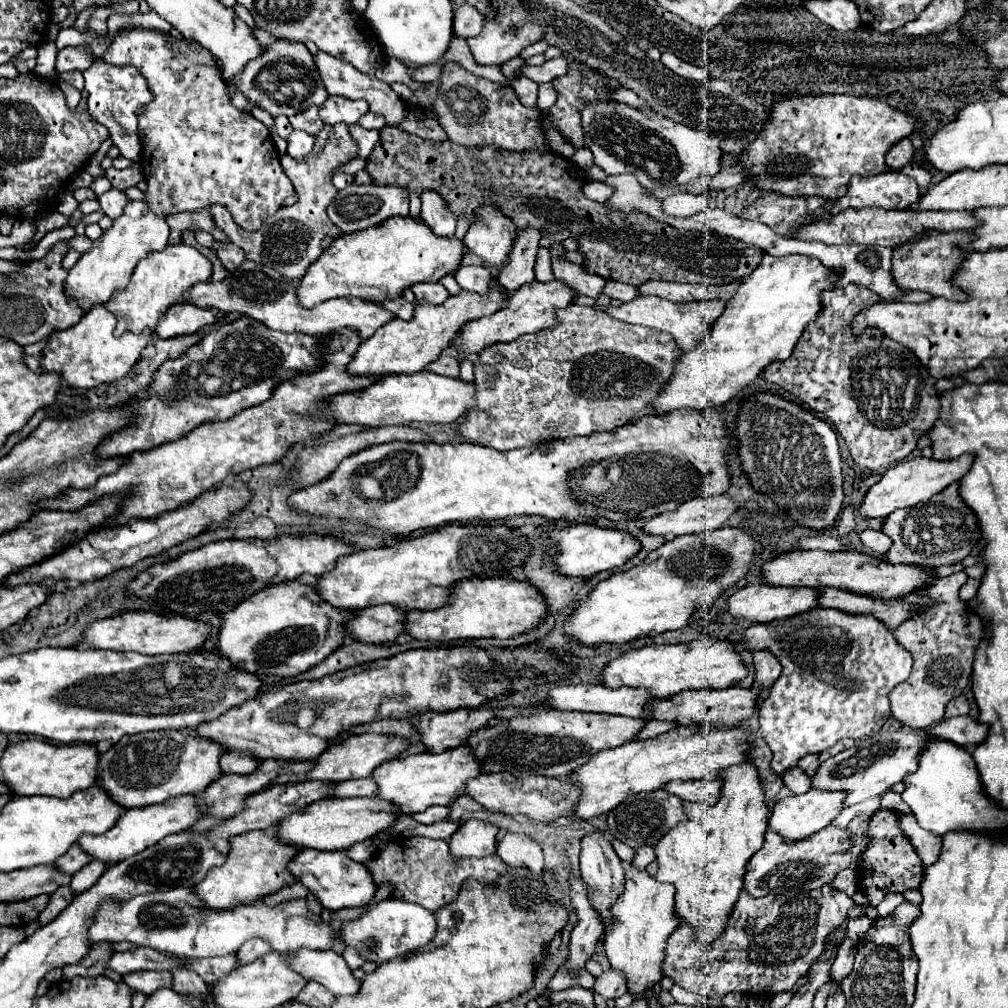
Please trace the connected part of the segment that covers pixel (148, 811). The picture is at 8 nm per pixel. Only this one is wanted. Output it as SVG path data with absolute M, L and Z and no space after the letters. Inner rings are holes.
M195 795L173 797L173 799L167 799L167 801L157 803L157 805L129 809L127 813L123 813L123 817L119 819L119 823L113 829L109 829L103 835L89 835L87 833L79 839L79 845L87 853L91 853L95 859L101 859L105 863L117 863L117 861L123 861L135 853L155 845L157 841L161 841L167 835L187 831L201 817L203 817L203 813L199 813L199 809L195 809Z

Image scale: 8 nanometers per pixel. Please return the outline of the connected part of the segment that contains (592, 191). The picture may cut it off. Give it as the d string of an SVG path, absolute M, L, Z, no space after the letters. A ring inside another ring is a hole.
M587 181L581 187L581 191L583 191L585 197L589 197L593 201L599 201L599 203L603 203L603 199L607 199L613 193L611 187L607 187L605 183L599 183L599 181Z

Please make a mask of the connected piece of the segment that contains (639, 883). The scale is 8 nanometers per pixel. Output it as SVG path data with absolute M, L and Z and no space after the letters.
M625 863L625 891L615 901L615 905L611 907L615 923L609 927L609 931L605 935L605 953L609 957L611 969L625 975L627 993L631 993L635 997L635 1001L643 999L645 993L649 989L653 989L653 985L663 979L661 965L663 965L663 957L665 957L667 937L677 929L677 917L675 917L675 911L673 911L673 895L675 895L673 885L657 883L653 877L647 875L647 871L637 871L631 863Z

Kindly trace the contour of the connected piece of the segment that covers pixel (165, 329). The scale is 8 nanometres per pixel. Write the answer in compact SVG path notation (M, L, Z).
M177 303L167 309L165 317L157 325L157 335L161 339L171 339L179 335L193 335L205 325L217 321L217 309L199 309L191 303Z

